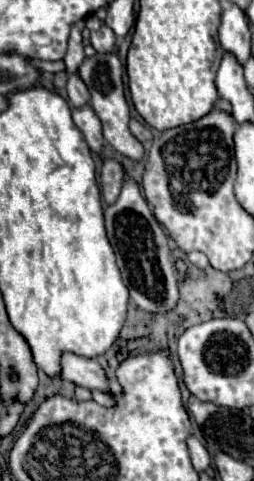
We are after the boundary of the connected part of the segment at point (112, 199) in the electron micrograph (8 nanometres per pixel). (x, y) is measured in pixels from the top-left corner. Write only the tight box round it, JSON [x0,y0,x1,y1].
[100,159,124,205]

